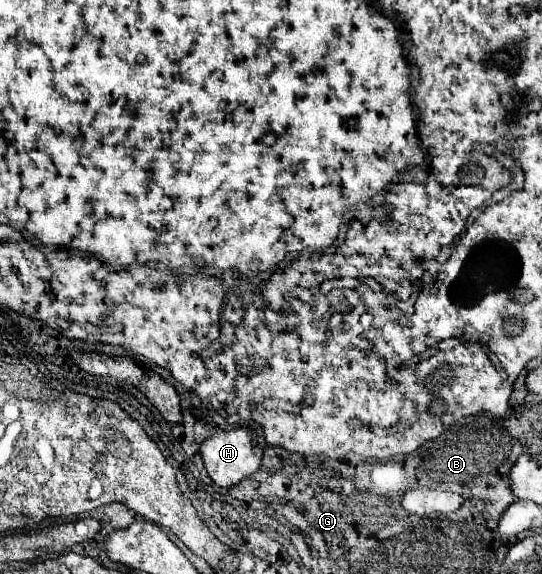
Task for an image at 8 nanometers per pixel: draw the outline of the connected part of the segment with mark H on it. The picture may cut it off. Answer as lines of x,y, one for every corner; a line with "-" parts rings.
238,427
238,429
216,433
216,435
208,437
202,443
200,453
202,453
202,459
204,459
204,465
206,465
210,479
220,487
232,487
232,485
240,483
242,479
256,473
260,469
260,463
262,463
262,449
256,443
254,431
248,427

